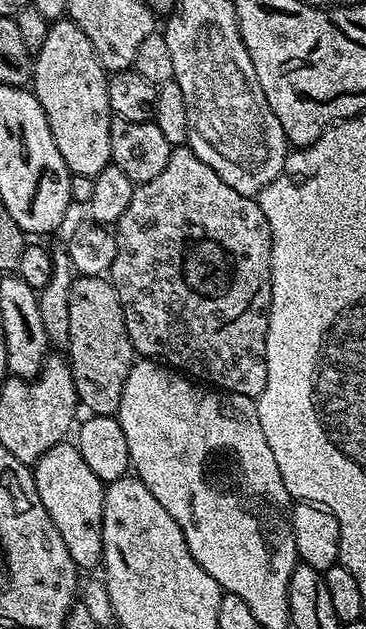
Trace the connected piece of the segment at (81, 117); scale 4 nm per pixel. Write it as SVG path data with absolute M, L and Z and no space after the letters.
M63 18L50 24L44 46L32 56L32 91L56 138L56 150L76 176L95 176L112 163L112 113L108 102L108 73L102 67L88 34Z

